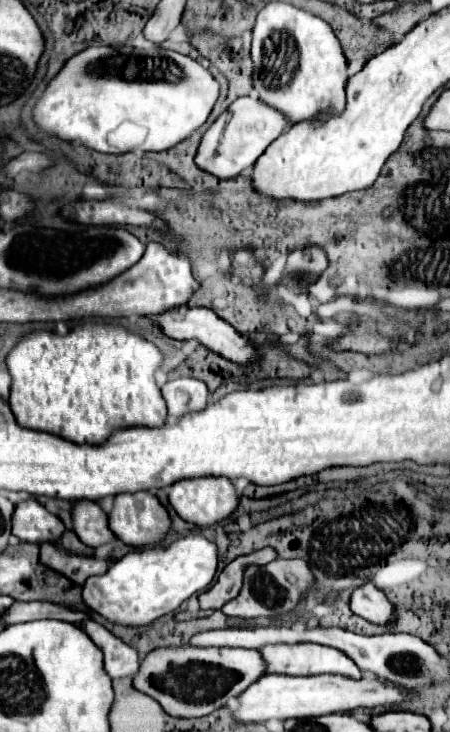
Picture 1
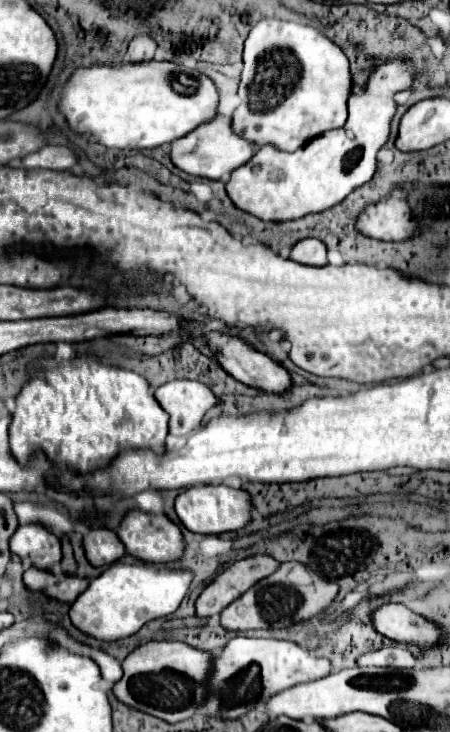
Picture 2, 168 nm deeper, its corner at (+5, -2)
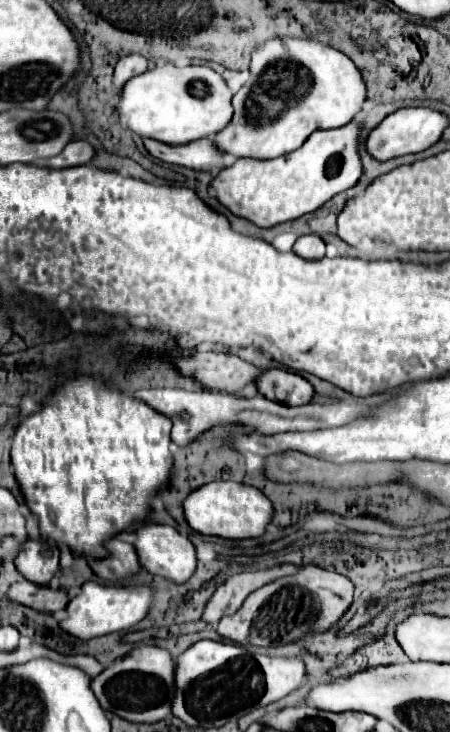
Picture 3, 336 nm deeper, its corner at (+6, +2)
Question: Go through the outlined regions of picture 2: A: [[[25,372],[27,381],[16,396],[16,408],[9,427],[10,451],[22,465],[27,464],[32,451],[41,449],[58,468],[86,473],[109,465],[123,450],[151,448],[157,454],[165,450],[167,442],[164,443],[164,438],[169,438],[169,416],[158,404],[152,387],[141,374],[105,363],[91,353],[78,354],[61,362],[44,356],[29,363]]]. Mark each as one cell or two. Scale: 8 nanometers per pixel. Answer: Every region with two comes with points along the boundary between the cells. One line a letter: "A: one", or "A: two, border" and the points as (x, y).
A: one

